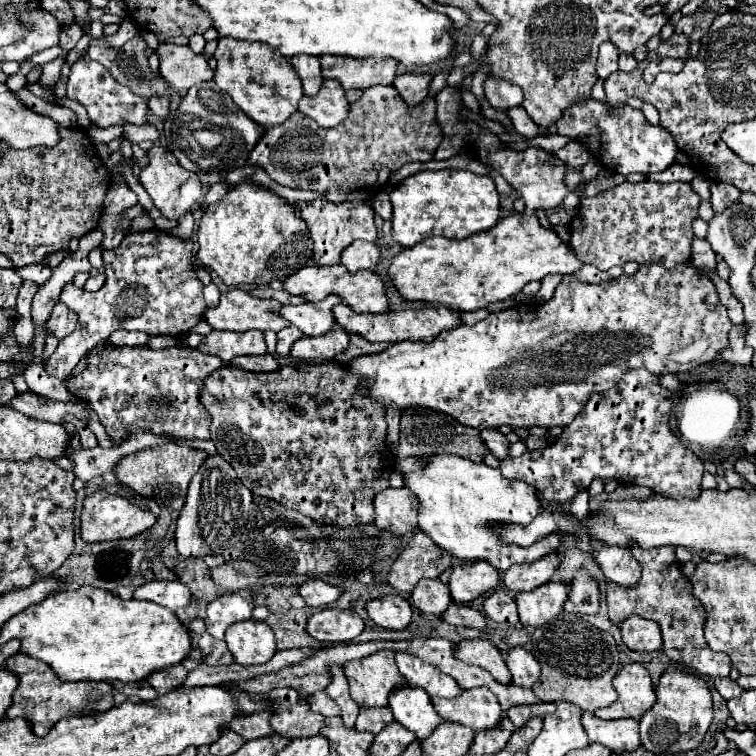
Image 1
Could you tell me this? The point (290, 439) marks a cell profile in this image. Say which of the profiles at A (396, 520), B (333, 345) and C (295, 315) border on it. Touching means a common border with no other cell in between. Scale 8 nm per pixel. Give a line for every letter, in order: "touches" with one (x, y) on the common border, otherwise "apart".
A: touches (372, 502)
B: touches (314, 361)
C: apart

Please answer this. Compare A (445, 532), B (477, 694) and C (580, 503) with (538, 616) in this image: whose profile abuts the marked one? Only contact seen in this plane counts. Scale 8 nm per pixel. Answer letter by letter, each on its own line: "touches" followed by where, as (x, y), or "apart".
A: apart
B: apart
C: apart

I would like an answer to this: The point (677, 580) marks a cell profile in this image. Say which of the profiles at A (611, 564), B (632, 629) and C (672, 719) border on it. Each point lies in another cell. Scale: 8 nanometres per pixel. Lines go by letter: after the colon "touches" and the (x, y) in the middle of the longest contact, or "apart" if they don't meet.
A: touches (638, 579)
B: touches (650, 620)
C: touches (687, 670)

